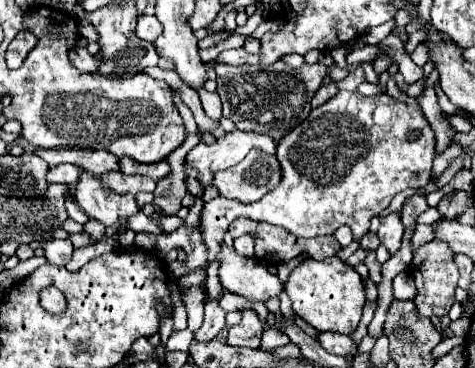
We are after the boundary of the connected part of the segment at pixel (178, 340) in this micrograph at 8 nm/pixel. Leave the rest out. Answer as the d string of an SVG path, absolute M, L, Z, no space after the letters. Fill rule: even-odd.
M187 328L181 331L174 331L168 339L166 347L177 346L177 350L188 352L193 339L194 334Z

